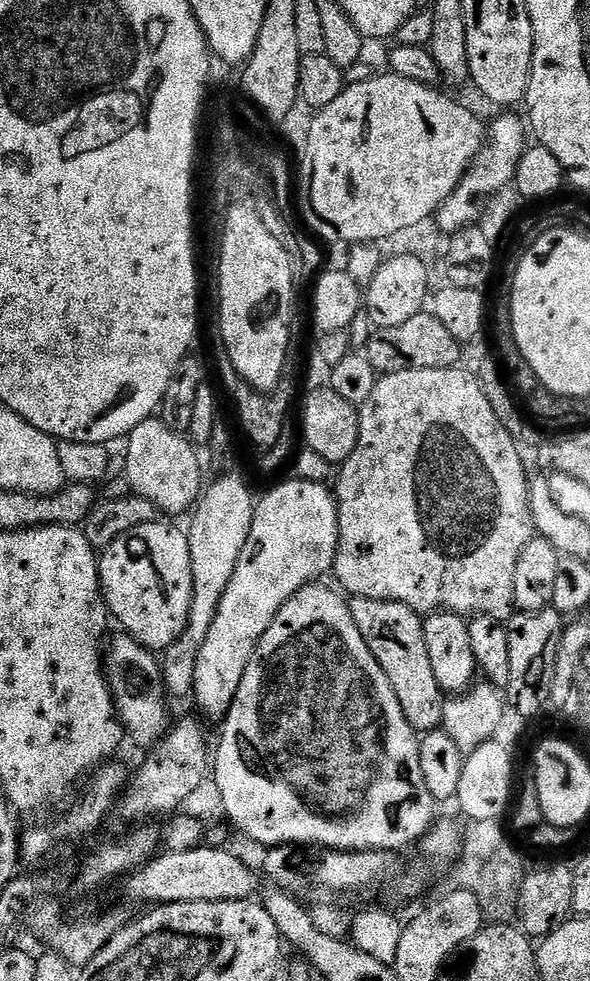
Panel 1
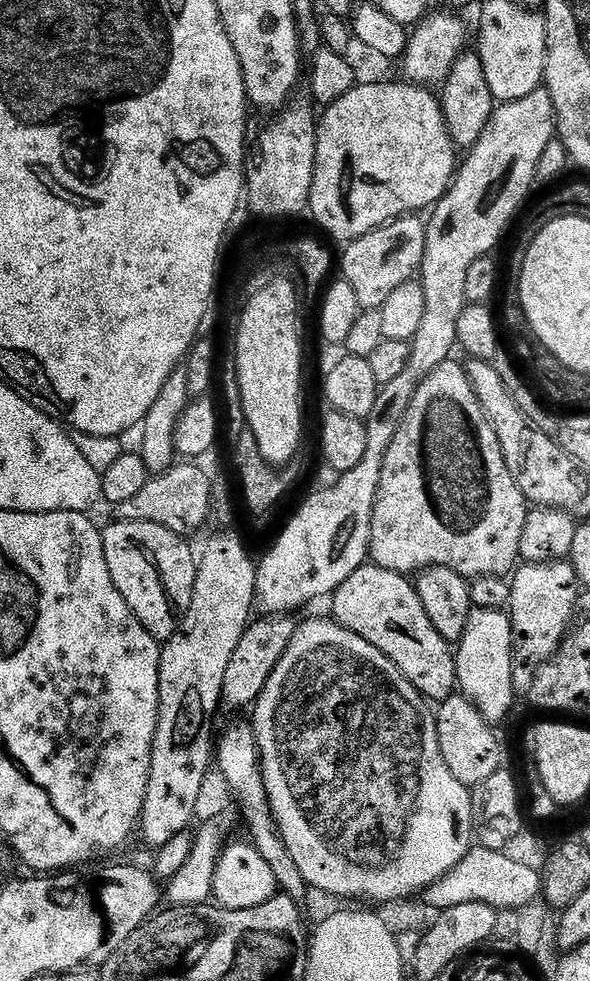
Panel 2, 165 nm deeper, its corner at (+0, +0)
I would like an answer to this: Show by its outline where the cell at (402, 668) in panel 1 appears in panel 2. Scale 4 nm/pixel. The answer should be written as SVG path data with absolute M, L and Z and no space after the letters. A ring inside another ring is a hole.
M365 562L350 578L346 578L346 582L342 582L330 603L333 612L331 615L336 623L346 630L357 632L362 639L370 642L370 646L382 650L384 657L398 666L400 673L420 691L425 700L443 702L457 691L457 653L449 640L438 632L430 620L430 614L426 614L426 606L422 606L422 598L416 593L415 583L405 573L386 570L375 562Z

